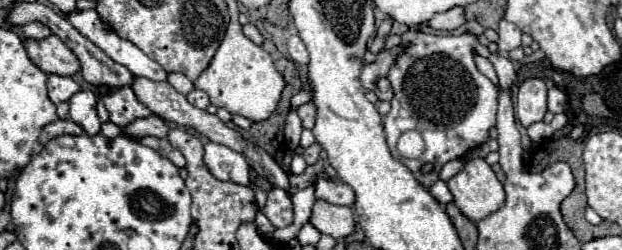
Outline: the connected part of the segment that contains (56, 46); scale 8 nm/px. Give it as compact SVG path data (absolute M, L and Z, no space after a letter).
M49 35L47 39L27 41L27 55L29 59L47 75L75 75L79 71L79 61L73 51L57 37Z

